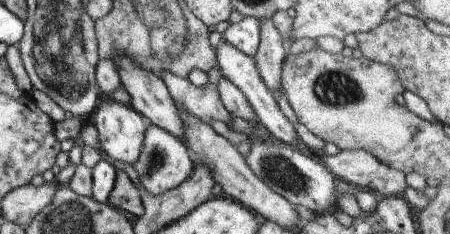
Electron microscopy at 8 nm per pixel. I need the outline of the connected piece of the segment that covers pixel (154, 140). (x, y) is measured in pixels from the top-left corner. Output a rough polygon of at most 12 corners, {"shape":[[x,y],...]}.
{"shape":[[147,124],[132,166],[149,194],[176,188],[194,160],[175,136]]}

